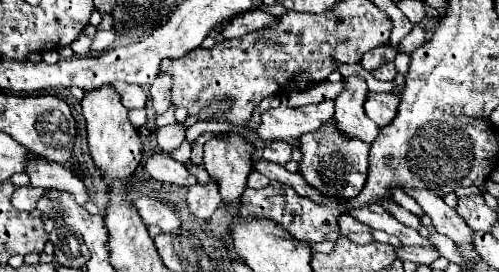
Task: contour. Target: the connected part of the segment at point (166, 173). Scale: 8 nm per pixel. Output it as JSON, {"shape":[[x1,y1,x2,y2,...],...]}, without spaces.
{"shape":[[153,154,147,160,147,172,161,182,169,182,169,184,177,184,177,186,195,186,197,178,187,170,187,166,183,162,177,162,165,154]]}

